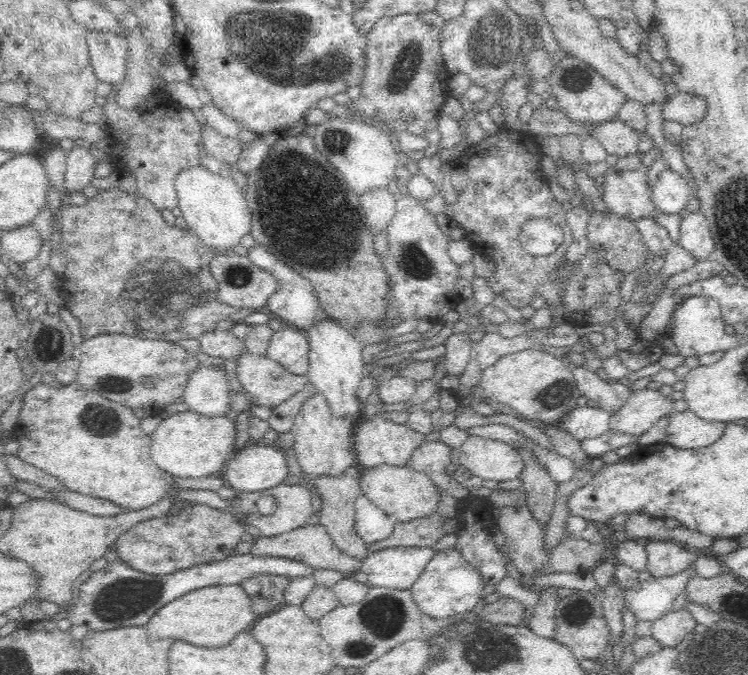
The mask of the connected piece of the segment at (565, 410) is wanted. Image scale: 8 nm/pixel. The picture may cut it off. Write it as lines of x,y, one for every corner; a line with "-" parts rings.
538,348
521,350
499,358
482,371
479,386
488,398
510,406
517,417
533,424
561,424
566,415
577,407
576,399
581,396
568,360
556,358

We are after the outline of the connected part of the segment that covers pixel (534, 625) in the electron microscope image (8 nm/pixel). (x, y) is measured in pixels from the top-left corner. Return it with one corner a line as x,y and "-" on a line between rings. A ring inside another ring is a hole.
550,586
538,591
538,604
532,608
533,616
529,618
529,628
542,638
553,639
556,632
555,608
560,597
556,595
557,586

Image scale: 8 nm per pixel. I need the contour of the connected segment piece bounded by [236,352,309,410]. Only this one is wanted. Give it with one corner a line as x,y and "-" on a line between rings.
246,352
236,359
236,376
244,392
270,410
286,402
309,383
307,375
294,375
267,356

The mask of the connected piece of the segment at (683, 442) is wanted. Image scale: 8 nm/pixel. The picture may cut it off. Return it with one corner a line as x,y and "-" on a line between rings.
688,409
672,412
669,416
664,441
682,450
704,448
714,444
724,432
725,423
706,422

